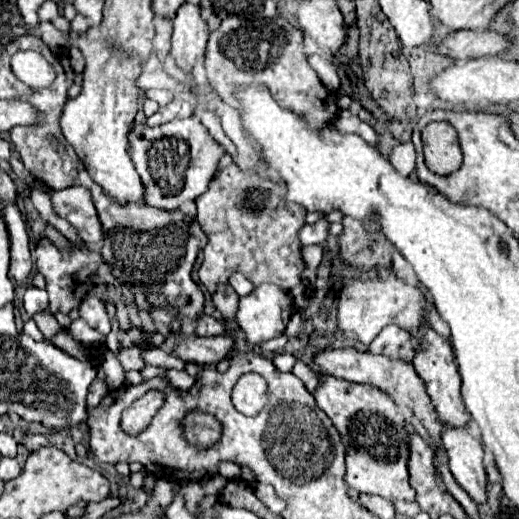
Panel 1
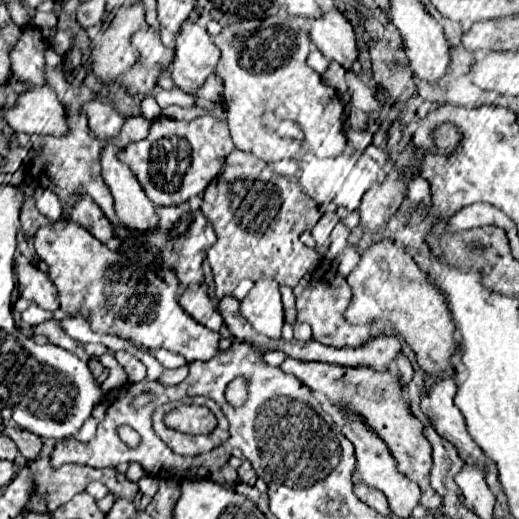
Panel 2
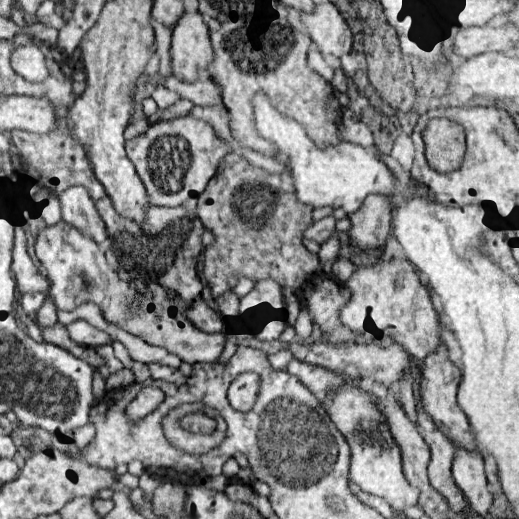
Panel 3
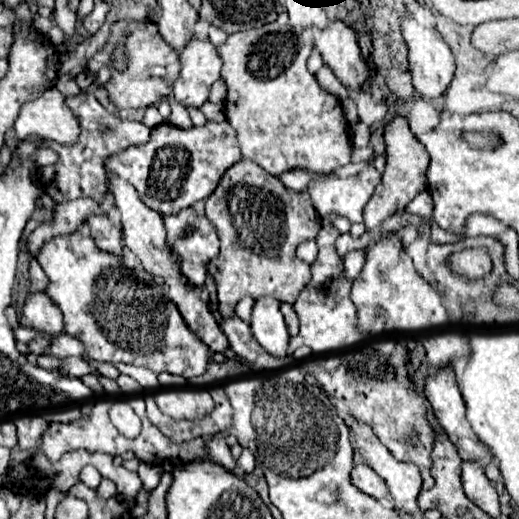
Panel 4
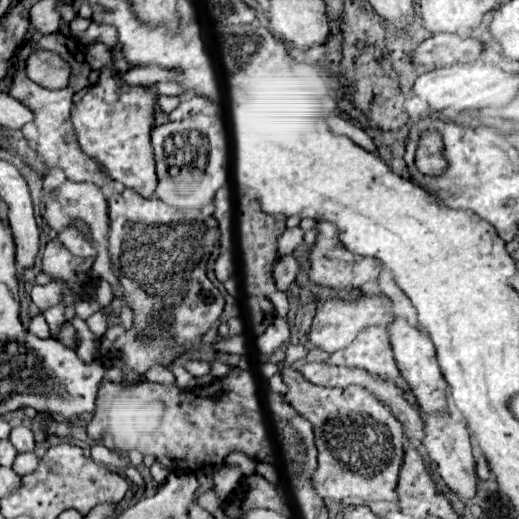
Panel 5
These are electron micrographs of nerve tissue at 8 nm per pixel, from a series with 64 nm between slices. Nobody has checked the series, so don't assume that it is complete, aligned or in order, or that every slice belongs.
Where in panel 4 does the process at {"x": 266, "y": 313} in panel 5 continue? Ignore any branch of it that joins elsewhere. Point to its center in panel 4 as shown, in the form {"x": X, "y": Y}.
{"x": 268, "y": 326}

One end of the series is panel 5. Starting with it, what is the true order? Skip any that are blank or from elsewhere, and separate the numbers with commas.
5, 1, 3, 2, 4

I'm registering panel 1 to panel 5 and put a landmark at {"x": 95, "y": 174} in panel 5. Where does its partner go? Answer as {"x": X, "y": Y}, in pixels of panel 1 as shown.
{"x": 81, "y": 178}

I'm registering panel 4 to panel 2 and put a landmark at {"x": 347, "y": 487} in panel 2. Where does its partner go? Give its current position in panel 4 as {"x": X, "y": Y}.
{"x": 346, "y": 476}

